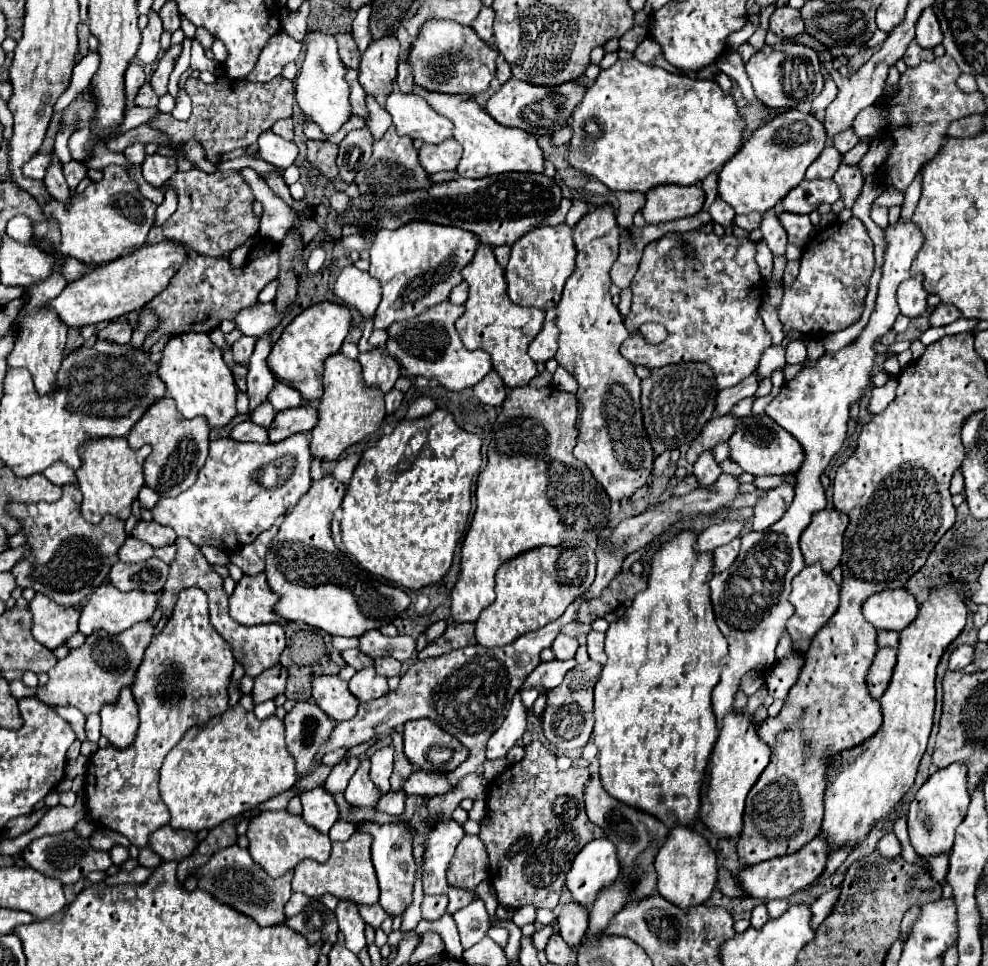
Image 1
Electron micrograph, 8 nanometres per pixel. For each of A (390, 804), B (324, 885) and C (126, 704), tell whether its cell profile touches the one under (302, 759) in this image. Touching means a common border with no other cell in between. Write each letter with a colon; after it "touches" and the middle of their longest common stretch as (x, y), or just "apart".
A: apart
B: apart
C: apart

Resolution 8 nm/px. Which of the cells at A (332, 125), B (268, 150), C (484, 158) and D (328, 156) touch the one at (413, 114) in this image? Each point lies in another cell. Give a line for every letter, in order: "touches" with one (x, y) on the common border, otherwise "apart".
A: apart
B: apart
C: touches (435, 110)
D: apart

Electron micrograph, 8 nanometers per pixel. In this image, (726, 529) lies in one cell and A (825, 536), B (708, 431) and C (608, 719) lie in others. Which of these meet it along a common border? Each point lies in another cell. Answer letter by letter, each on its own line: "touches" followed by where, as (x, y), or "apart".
A: apart
B: apart
C: touches (697, 549)

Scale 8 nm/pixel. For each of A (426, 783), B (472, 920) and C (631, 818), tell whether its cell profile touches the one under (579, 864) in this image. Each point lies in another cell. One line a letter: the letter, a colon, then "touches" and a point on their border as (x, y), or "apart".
A: apart
B: apart
C: touches (616, 851)

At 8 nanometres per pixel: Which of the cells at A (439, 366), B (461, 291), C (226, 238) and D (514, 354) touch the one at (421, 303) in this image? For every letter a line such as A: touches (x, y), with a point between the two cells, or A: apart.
A: touches (418, 313)
B: touches (453, 288)
C: apart
D: touches (468, 263)

